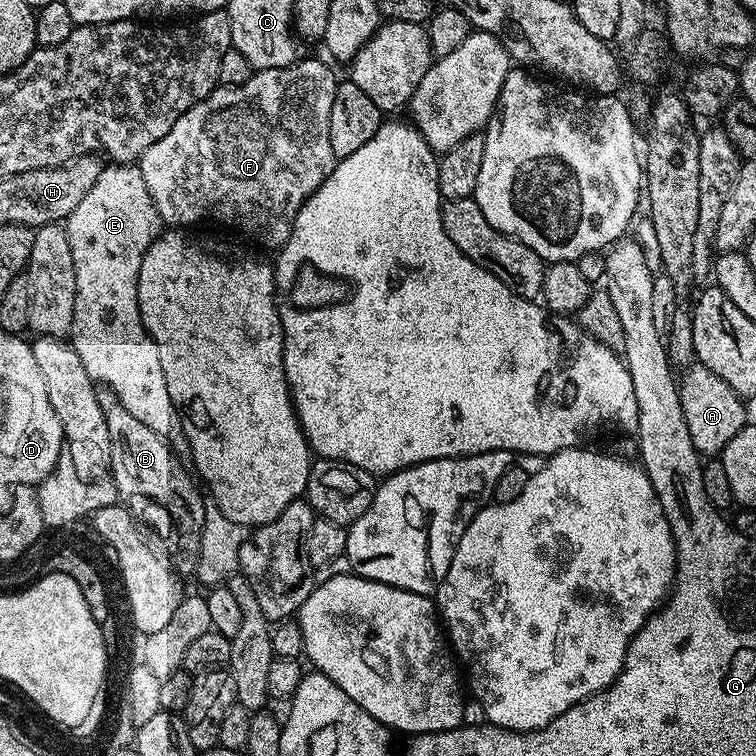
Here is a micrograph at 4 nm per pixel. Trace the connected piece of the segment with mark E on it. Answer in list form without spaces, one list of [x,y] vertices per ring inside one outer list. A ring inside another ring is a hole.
[[[113,164],[101,167],[94,186],[86,193],[86,198],[74,206],[66,221],[70,238],[70,254],[74,254],[74,278],[76,297],[74,298],[74,318],[70,331],[70,343],[82,360],[86,374],[93,381],[102,380],[110,391],[120,399],[122,406],[138,418],[154,434],[167,440],[172,451],[181,461],[191,461],[192,451],[186,438],[180,416],[174,402],[170,402],[170,390],[166,390],[166,377],[162,374],[162,361],[158,358],[158,346],[144,329],[138,306],[138,274],[146,250],[156,241],[162,231],[162,221],[146,190],[146,178],[142,178],[139,167],[132,164]]]

